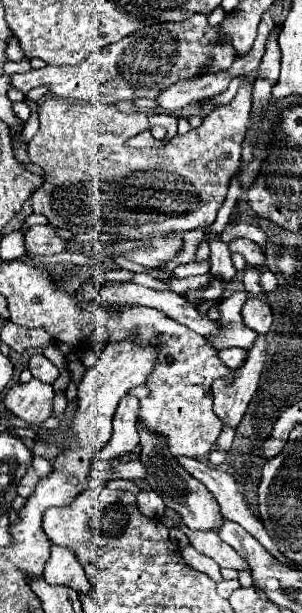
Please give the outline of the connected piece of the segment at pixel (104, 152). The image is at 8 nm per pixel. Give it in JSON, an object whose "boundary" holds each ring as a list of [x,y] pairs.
{"boundary":[[[246,80],[240,86],[236,98],[228,106],[212,110],[204,118],[202,126],[190,130],[184,136],[174,136],[164,146],[150,150],[138,150],[126,144],[126,140],[148,129],[157,140],[164,139],[166,130],[161,126],[150,127],[148,116],[144,112],[122,112],[112,104],[66,104],[66,100],[60,98],[46,98],[38,106],[38,134],[28,142],[30,162],[38,164],[44,170],[44,184],[32,194],[32,210],[36,214],[44,214],[50,226],[64,228],[72,234],[88,232],[94,226],[140,226],[146,234],[162,236],[168,232],[184,232],[198,226],[210,226],[226,198],[228,182],[240,166],[240,144],[248,130],[252,92],[254,80]]]}

